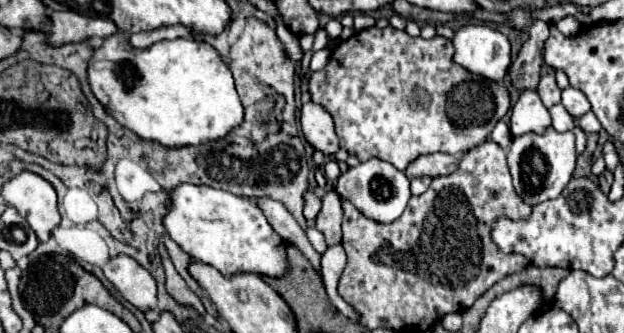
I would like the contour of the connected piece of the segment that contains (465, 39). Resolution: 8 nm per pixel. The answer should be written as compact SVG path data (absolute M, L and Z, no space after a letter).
M487 25L461 27L453 37L453 45L455 63L491 81L501 81L511 65L509 39Z

